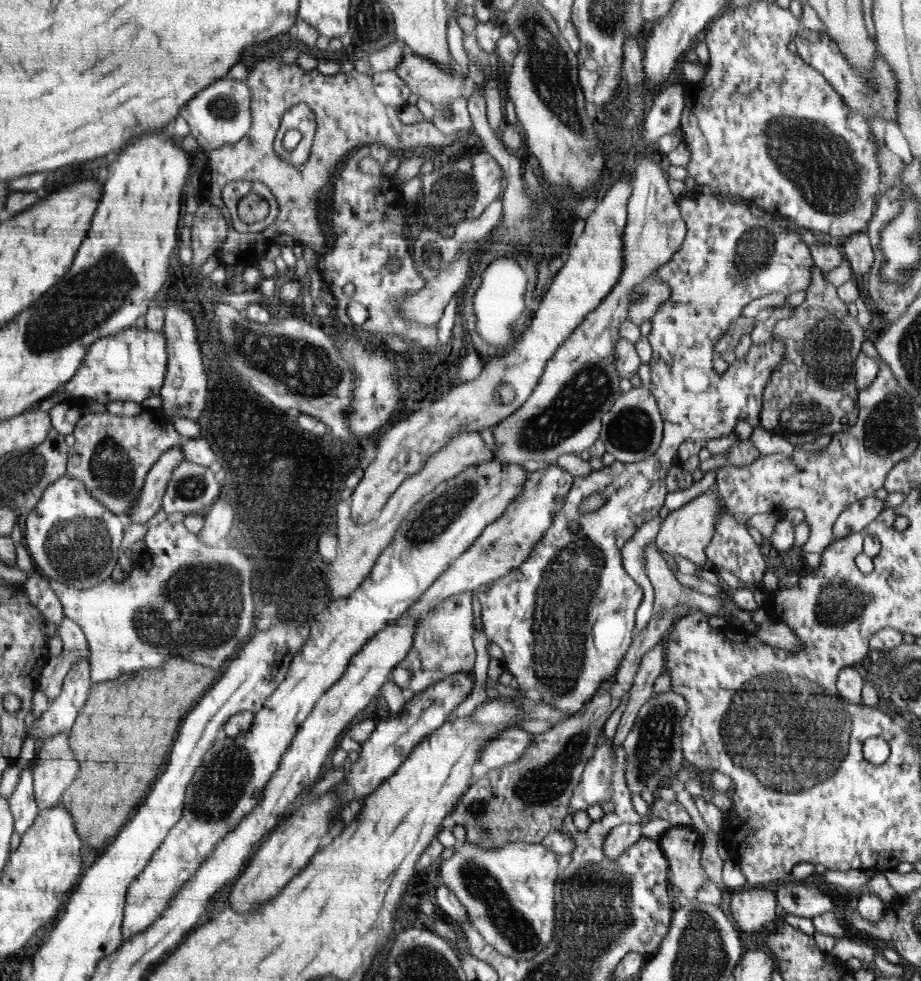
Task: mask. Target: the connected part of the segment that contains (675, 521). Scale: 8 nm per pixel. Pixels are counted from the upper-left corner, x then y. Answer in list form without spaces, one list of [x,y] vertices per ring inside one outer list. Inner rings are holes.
[[[716,486],[702,491],[684,506],[669,512],[654,540],[655,546],[661,552],[672,556],[672,558],[674,558],[674,555],[680,555],[692,561],[697,566],[698,571],[701,572],[708,564],[708,558],[706,558],[704,550],[715,534],[717,518],[723,510],[721,499],[722,496],[720,496],[718,486]]]

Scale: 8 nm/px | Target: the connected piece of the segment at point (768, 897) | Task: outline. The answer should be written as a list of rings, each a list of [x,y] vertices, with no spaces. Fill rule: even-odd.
[[[745,888],[732,891],[730,910],[740,934],[754,934],[766,922],[776,920],[775,893],[764,888]]]

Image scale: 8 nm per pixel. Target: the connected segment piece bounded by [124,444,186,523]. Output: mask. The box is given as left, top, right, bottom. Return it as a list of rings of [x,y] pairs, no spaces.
[[[181,445],[172,447],[155,462],[154,468],[147,474],[141,496],[133,504],[133,509],[124,522],[146,523],[161,510],[168,482],[177,466],[186,459]]]

